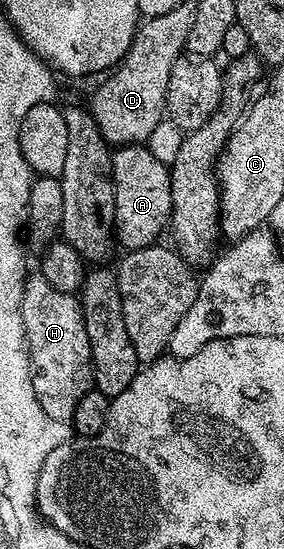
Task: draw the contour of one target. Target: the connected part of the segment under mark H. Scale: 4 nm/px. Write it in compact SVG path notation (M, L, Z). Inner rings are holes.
M34 275L24 279L21 298L21 318L25 322L25 338L31 359L33 394L37 394L39 411L44 412L49 420L70 421L73 410L77 410L77 402L81 402L81 398L85 398L85 394L93 388L89 334L85 334L85 318L78 299L72 293L53 290L43 275Z

